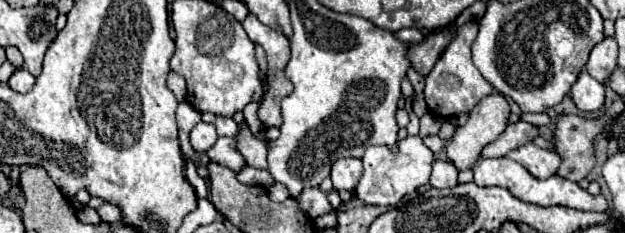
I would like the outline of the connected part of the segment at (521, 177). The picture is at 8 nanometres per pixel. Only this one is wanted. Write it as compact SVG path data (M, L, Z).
M500 157L500 159L482 159L478 161L474 167L474 183L480 187L490 187L490 185L498 185L508 189L512 195L516 195L522 201L534 203L534 205L562 205L562 207L570 207L570 209L578 209L578 211L606 211L606 199L602 195L590 195L588 191L580 189L578 183L572 183L568 179L560 179L560 175L552 175L546 181L540 181L536 177L532 177L520 163L508 159L508 157Z

